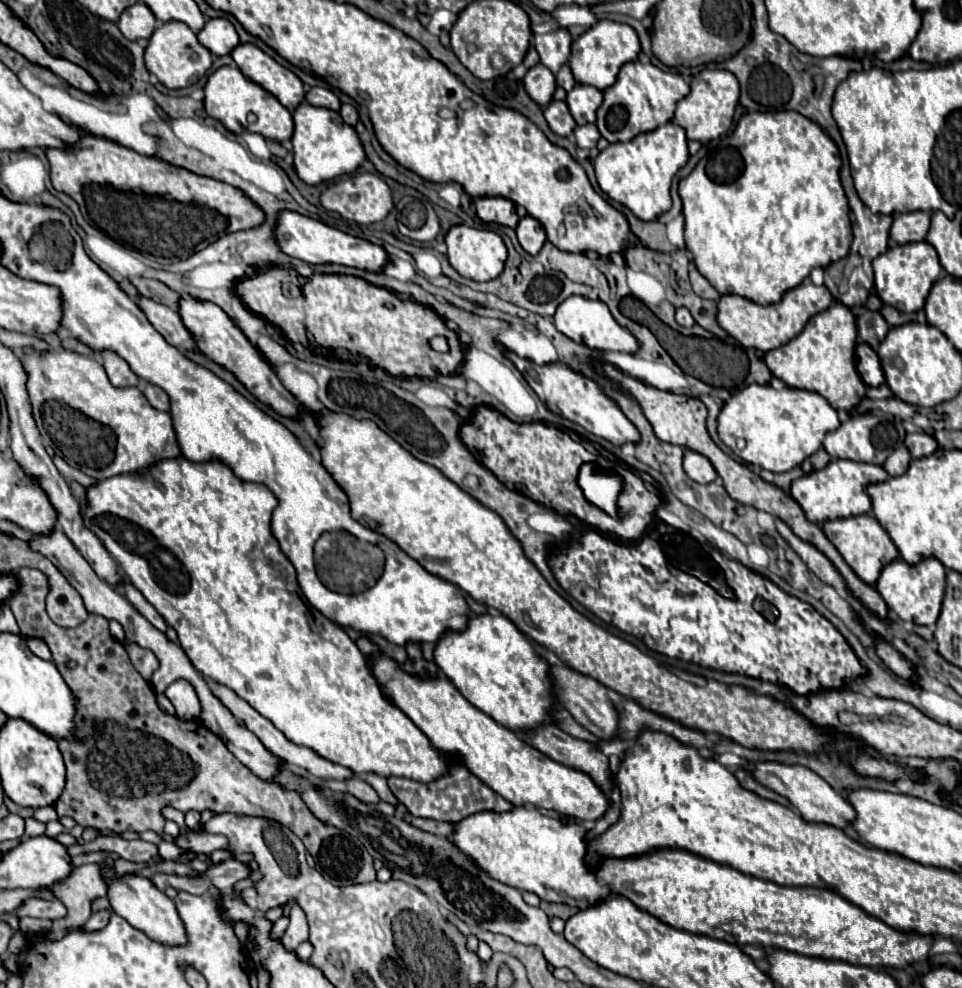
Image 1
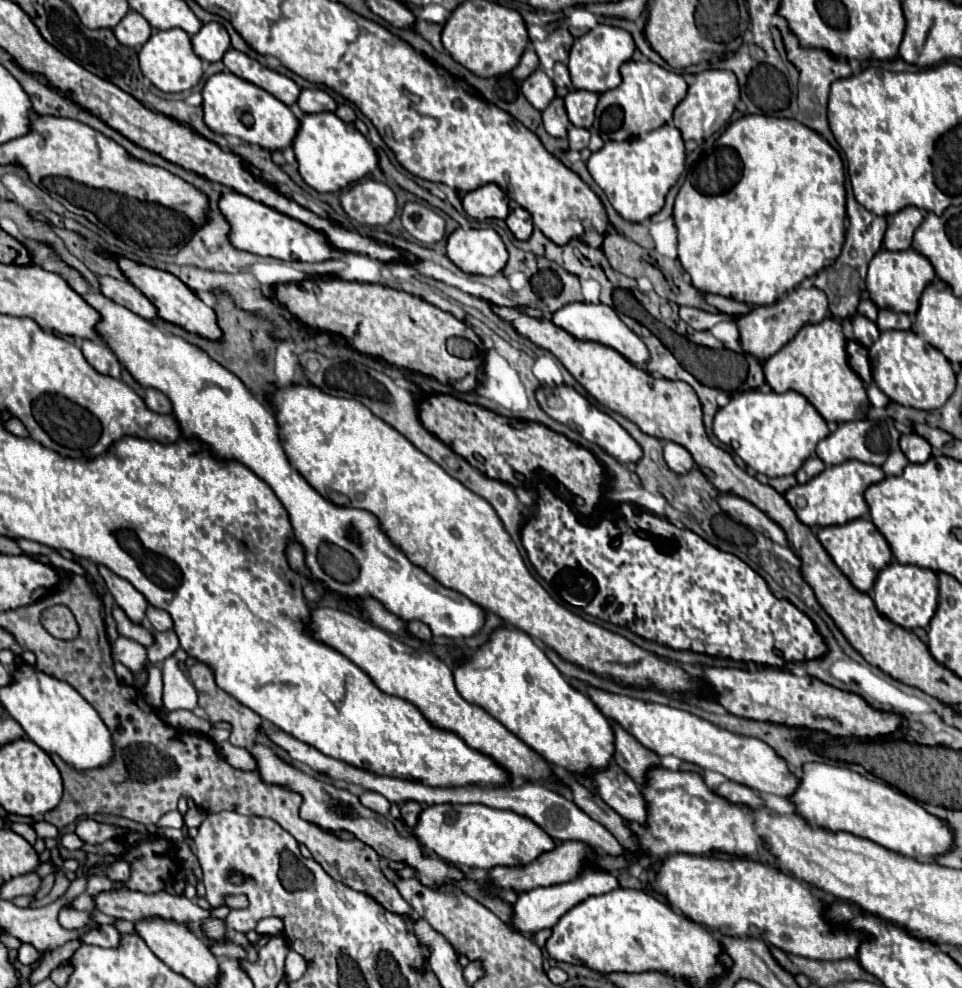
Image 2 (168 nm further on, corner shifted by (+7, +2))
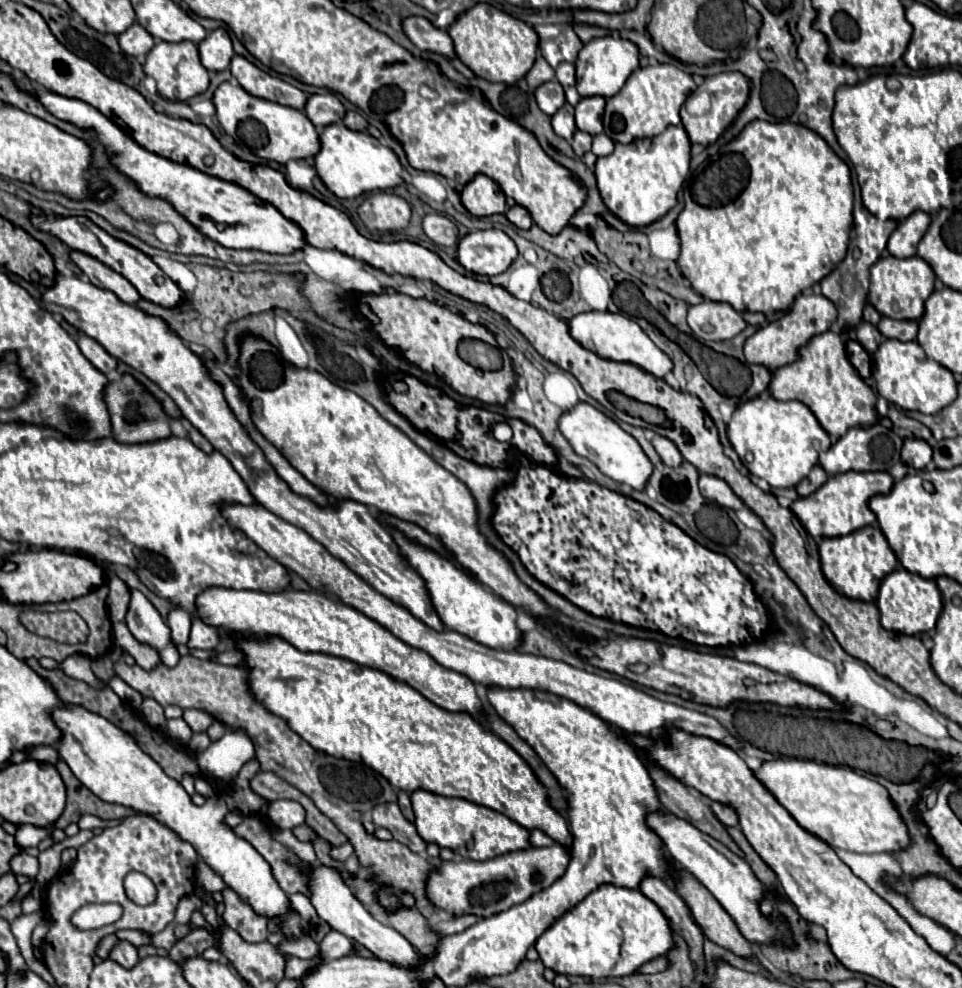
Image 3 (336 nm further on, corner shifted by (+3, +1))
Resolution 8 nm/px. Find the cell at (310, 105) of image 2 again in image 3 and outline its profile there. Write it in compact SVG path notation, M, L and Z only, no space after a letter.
M312 94L304 106L304 114L316 126L316 130L322 130L328 124L342 122L346 110L334 94Z

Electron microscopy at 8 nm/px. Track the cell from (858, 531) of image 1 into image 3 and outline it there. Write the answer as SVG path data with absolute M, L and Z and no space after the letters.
M864 526L846 536L824 538L818 550L820 550L820 562L822 562L824 576L832 582L832 586L840 594L854 598L854 600L874 602L878 596L882 578L898 566L896 554L892 552L886 536L882 534L878 526Z

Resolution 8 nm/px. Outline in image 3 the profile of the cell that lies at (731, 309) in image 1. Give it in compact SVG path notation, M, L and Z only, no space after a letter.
M800 294L794 300L792 308L782 318L768 322L746 340L744 356L750 364L762 364L770 372L774 372L776 368L794 362L798 358L798 348L804 346L812 336L826 332L834 320L836 320L836 306L828 298L816 294Z

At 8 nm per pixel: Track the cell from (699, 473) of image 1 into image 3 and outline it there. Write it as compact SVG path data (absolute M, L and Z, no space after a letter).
M656 436L656 438L652 440L652 444L654 444L656 452L660 454L660 458L662 458L662 462L664 462L666 466L676 468L676 466L682 464L684 458L682 458L680 450L676 448L676 444L674 444L672 440L668 440L668 438L664 438L664 436Z

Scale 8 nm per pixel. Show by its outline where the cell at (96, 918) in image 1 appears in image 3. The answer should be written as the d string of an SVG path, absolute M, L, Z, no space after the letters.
M120 940L112 950L110 950L110 958L116 960L118 964L122 964L124 968L132 968L138 962L138 950L134 944Z

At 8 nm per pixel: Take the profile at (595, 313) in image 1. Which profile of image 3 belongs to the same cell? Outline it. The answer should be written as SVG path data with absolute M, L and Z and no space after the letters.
M596 310L576 314L576 318L568 320L568 328L576 342L580 342L584 348L596 352L602 358L618 360L618 362L632 362L658 378L664 378L664 374L672 370L670 358L642 332L642 328L632 318L628 318L624 314L596 312Z

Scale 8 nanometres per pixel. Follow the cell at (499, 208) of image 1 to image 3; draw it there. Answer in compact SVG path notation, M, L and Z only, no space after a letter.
M474 176L462 190L462 204L472 216L492 216L506 212L506 196L500 186L484 176Z

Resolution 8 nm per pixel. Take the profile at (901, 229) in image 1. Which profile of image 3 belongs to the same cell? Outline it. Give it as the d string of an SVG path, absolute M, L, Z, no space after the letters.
M912 212L898 228L890 234L886 249L896 258L910 258L916 254L916 246L930 224L930 216L924 212Z

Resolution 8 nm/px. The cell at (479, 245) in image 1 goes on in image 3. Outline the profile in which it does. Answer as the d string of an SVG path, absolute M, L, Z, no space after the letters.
M474 230L458 242L458 262L478 276L502 274L518 256L516 244L502 230Z

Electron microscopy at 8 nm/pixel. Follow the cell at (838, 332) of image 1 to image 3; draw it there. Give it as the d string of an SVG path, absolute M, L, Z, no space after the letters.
M832 330L810 338L810 342L798 350L796 362L780 366L772 372L770 394L776 400L798 400L806 404L822 428L832 436L844 436L846 430L854 426L872 426L878 418L876 394L860 378L860 374L856 374L856 368L848 362L840 334Z

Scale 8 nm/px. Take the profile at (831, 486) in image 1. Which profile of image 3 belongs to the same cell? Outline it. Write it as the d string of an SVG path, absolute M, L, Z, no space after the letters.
M844 472L830 476L824 486L820 486L814 494L798 498L792 502L790 510L798 516L802 526L810 532L814 538L832 538L832 536L844 536L858 528L864 528L872 522L876 522L876 514L870 510L868 500L876 494L890 492L894 480L888 472Z

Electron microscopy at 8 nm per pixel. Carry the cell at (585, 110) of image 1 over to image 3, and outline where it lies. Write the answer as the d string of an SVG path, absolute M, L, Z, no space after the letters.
M588 96L576 104L576 126L592 136L602 132L602 114L604 114L604 98Z

